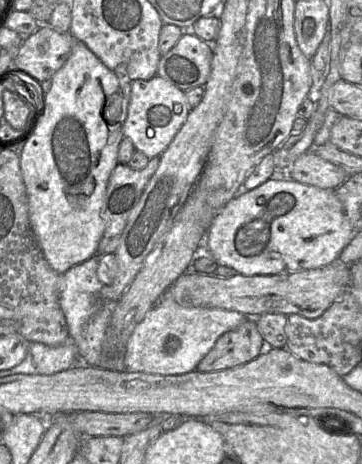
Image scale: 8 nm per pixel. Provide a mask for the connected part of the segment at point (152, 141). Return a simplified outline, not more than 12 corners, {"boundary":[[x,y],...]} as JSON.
{"boundary":[[164,78],[133,80],[123,134],[159,157],[190,112]]}

